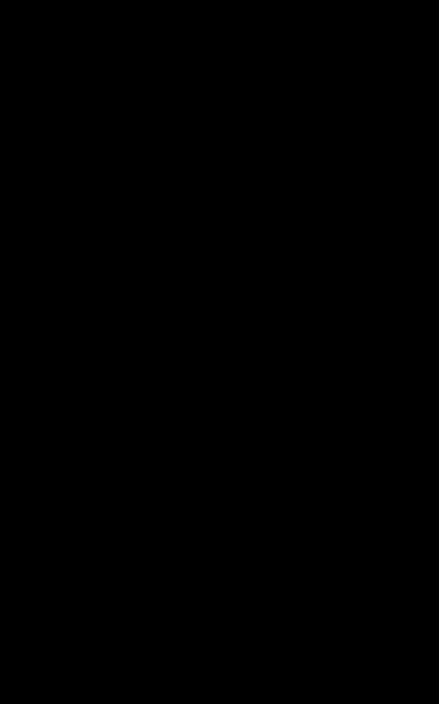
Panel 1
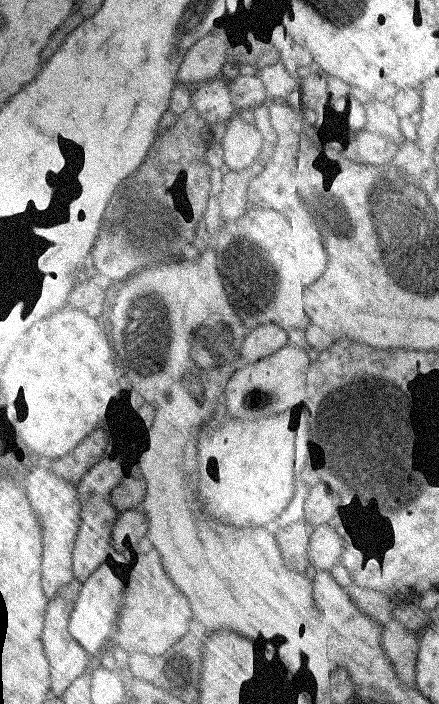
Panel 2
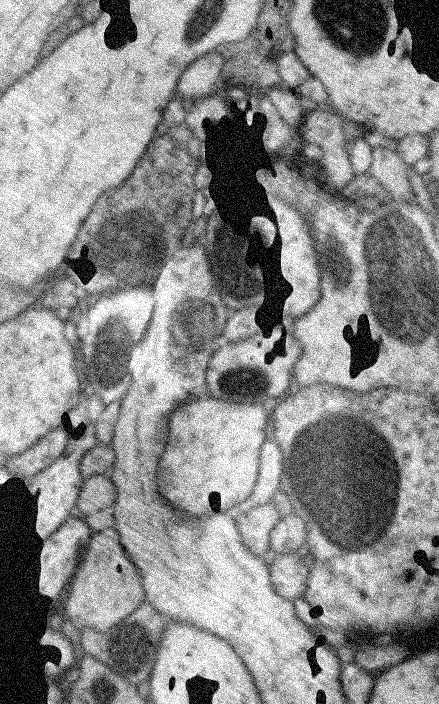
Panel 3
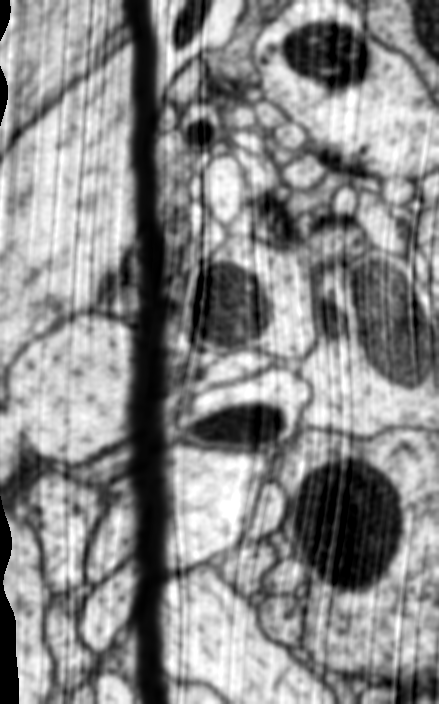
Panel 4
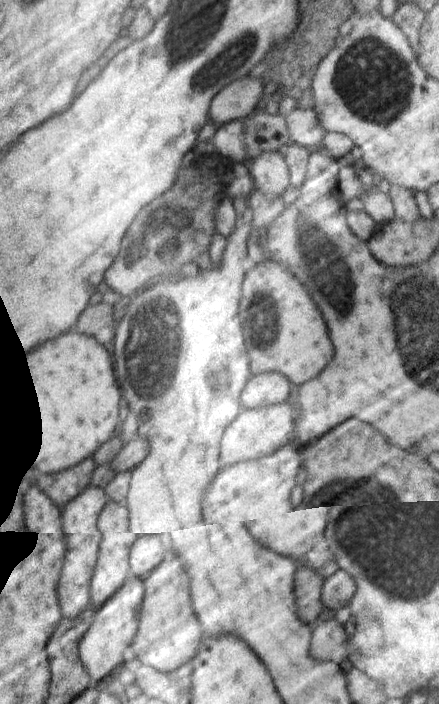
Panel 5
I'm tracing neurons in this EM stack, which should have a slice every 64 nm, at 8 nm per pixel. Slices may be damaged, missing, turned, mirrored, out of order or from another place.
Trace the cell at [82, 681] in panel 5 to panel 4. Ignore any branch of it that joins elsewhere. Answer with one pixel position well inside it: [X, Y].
[76, 663]

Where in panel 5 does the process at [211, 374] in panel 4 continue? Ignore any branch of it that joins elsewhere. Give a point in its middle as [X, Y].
[268, 390]

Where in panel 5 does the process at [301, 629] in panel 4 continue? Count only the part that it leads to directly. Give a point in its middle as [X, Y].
[329, 643]

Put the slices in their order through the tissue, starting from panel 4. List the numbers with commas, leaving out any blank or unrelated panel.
4, 3, 2, 5

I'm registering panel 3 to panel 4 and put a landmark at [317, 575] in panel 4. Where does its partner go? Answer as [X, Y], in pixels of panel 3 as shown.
[320, 532]

